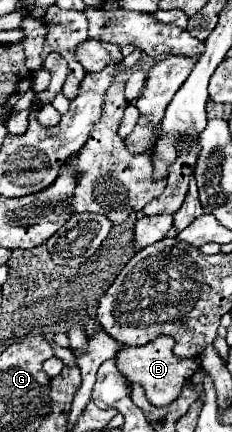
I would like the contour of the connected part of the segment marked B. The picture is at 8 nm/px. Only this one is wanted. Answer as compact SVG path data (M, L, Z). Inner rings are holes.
M156 337L154 341L138 347L122 347L116 353L116 367L130 383L140 383L146 389L146 397L156 407L170 405L182 391L188 377L194 375L194 371L200 367L200 361L196 359L178 359L172 353L174 339L172 337Z

